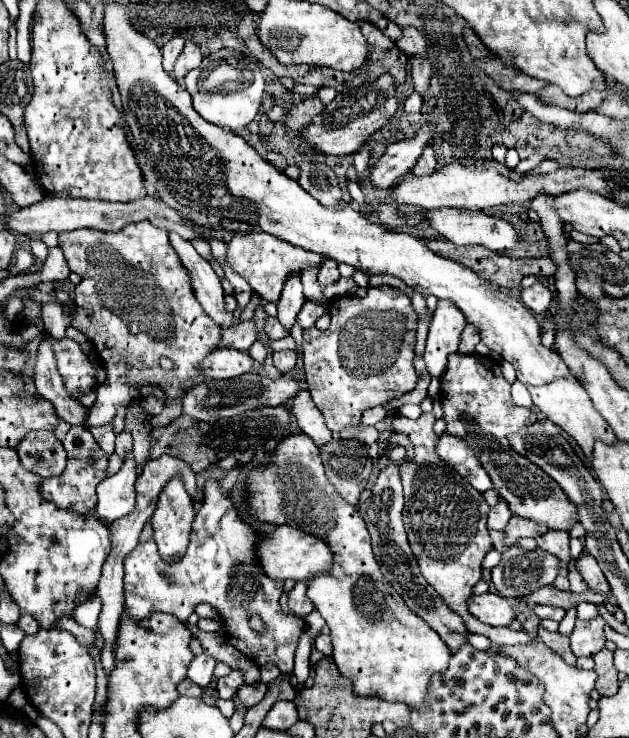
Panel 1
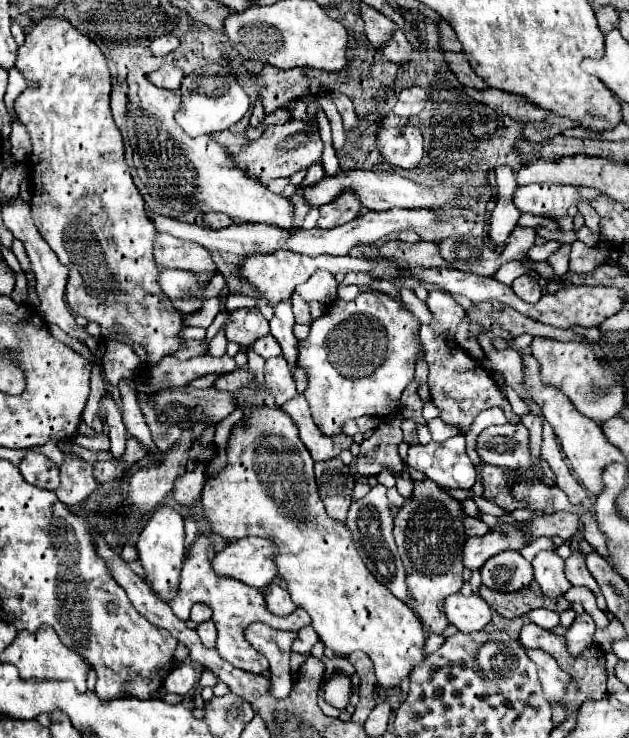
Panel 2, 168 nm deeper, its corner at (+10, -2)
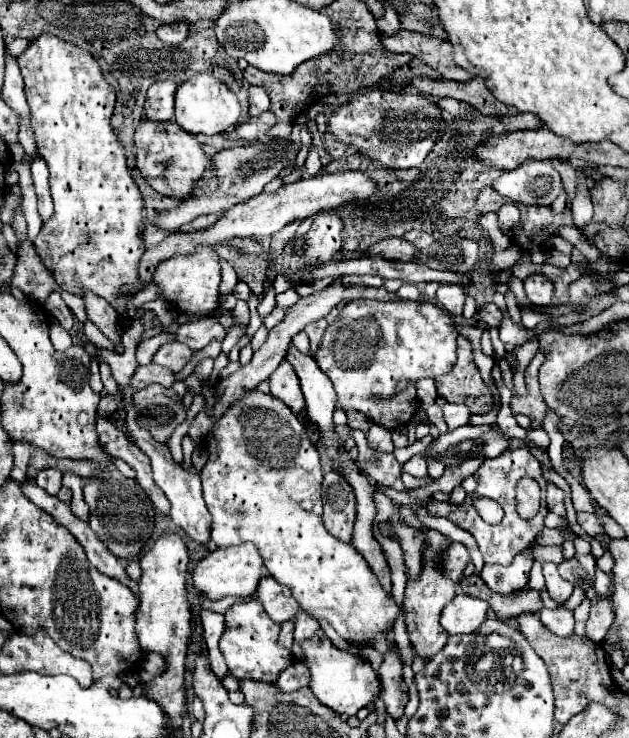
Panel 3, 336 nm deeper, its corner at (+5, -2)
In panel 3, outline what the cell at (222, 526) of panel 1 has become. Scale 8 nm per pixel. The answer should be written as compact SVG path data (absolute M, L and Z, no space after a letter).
M249 597L247 601L237 601L225 613L225 633L219 641L219 649L227 661L229 673L237 679L249 677L265 683L275 683L279 673L293 663L293 655L277 645L279 623L271 621L257 597Z

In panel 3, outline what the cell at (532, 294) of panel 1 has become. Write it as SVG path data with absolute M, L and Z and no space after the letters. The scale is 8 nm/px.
M529 275L525 279L525 295L535 305L547 305L553 297L553 283L545 275Z

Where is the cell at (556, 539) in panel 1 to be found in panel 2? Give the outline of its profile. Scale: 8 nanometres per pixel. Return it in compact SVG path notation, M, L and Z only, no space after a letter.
M540 551L532 561L534 579L546 597L562 597L572 585L564 575L564 561L554 551Z

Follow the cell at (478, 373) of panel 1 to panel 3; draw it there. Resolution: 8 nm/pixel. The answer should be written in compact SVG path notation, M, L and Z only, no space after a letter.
M465 337L457 339L457 363L453 365L451 373L437 377L435 379L437 385L437 395L445 397L449 403L463 403L469 407L471 413L487 413L489 407L493 405L493 397L485 385L485 381L479 375L479 369L473 361L473 353L471 353L471 343Z

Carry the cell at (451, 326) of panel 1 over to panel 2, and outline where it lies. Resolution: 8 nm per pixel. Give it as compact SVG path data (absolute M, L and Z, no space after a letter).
M432 289L426 305L438 323L438 331L454 339L454 331L462 321L462 317L466 315L464 307L456 303L456 299L448 291L442 291L442 289Z

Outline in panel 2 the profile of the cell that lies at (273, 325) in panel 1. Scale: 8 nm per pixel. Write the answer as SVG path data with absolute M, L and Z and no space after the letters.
M236 309L228 313L228 321L224 323L224 333L228 341L238 343L240 347L252 347L252 343L268 335L268 321L260 313L260 309Z

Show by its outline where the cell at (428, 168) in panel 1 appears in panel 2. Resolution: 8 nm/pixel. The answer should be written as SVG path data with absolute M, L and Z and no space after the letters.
M382 127L376 145L380 155L398 169L414 169L422 159L422 133L418 127Z

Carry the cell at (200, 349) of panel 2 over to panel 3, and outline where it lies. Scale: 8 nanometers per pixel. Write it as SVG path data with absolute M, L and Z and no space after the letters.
M173 341L173 343L165 343L163 347L159 347L153 361L163 365L163 367L169 367L175 373L179 373L191 361L193 355L195 355L193 349L189 349L187 345L179 343L179 341Z

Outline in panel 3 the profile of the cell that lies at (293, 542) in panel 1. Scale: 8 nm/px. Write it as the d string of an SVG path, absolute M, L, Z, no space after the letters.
M241 543L239 547L215 549L205 559L201 559L193 569L193 583L209 599L221 599L227 595L247 597L257 591L259 581L263 579L263 573L265 569L263 569L259 549L251 543Z

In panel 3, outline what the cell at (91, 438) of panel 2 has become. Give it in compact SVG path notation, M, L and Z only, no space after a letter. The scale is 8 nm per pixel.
M99 417L97 419L97 435L103 451L111 457L119 457L125 463L129 463L137 473L137 483L141 489L151 497L151 501L157 507L159 515L169 515L169 501L163 495L163 491L155 485L151 475L151 463L149 457L145 457L127 437L123 431L115 429L115 425L109 419Z

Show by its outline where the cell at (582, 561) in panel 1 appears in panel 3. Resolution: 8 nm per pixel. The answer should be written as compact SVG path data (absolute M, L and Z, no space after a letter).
M575 555L569 561L559 565L559 575L581 589L591 589L595 581L595 557L589 555Z

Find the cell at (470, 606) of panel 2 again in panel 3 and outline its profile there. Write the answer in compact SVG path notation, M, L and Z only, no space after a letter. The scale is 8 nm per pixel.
M461 593L441 611L441 625L449 635L473 633L487 619L487 609L487 601L479 601L477 597L467 597Z

